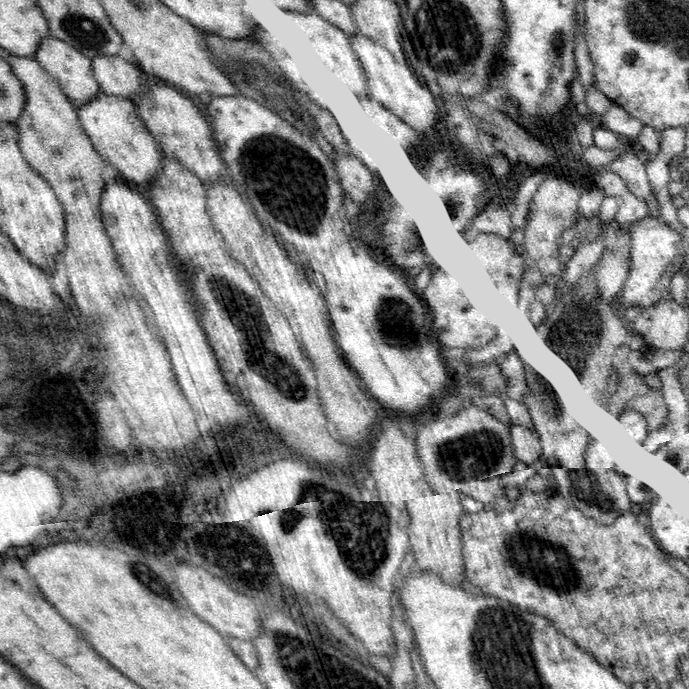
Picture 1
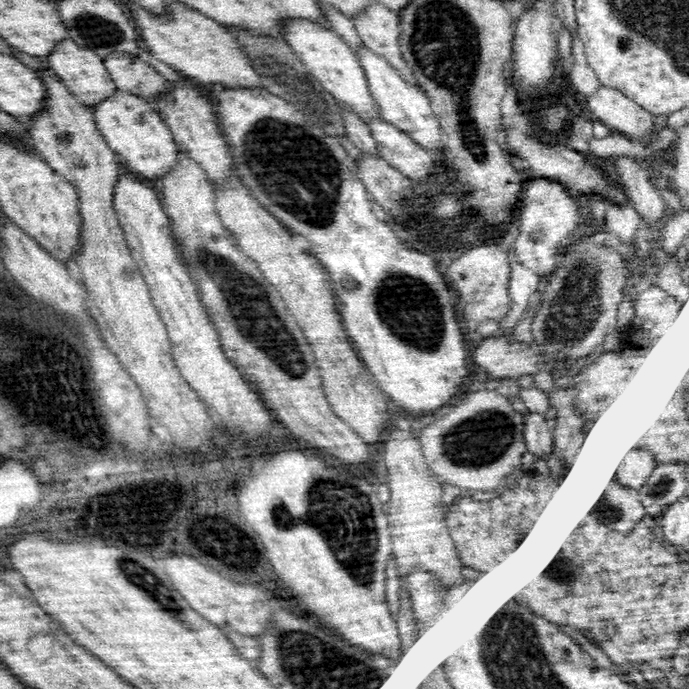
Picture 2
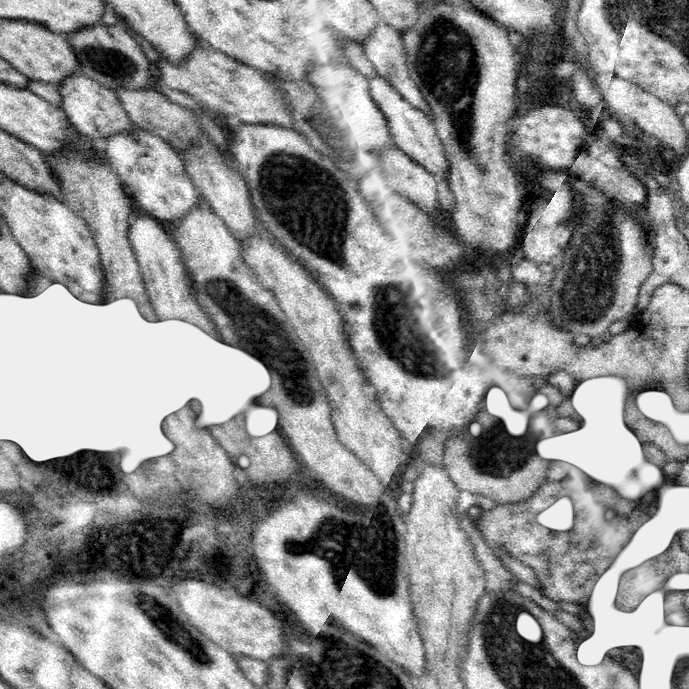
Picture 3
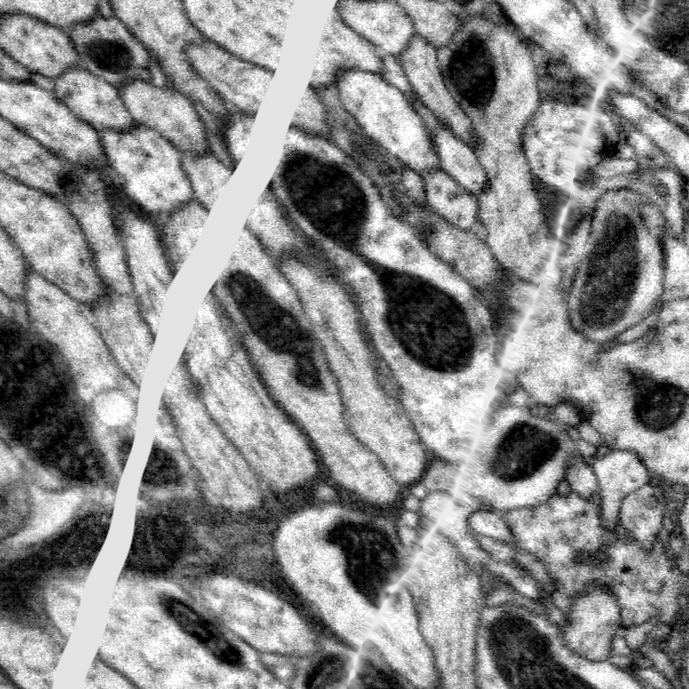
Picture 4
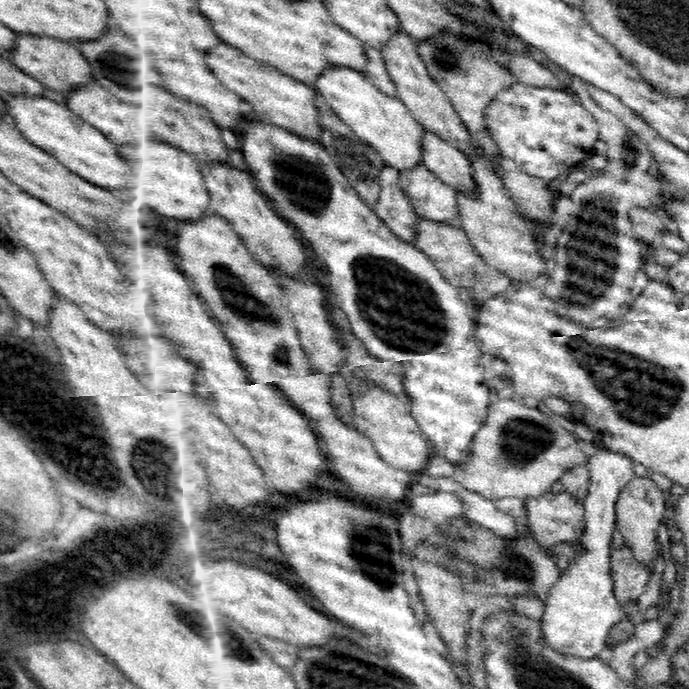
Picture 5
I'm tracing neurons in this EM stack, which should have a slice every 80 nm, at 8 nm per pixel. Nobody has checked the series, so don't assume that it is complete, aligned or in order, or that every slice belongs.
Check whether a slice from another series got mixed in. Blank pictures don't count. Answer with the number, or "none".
none

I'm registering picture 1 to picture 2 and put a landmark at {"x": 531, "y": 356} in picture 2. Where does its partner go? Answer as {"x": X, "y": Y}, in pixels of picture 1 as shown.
{"x": 521, "y": 374}

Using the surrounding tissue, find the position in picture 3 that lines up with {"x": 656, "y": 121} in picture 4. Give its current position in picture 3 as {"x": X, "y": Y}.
{"x": 645, "y": 104}

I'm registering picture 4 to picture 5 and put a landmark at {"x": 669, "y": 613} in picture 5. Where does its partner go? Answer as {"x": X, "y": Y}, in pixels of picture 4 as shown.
{"x": 680, "y": 622}

